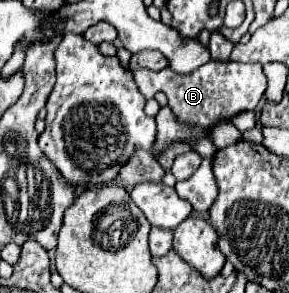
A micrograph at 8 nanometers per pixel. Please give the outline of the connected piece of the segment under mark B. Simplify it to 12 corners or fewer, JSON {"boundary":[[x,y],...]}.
{"boundary":[[210,61],[188,75],[138,69],[146,99],[164,91],[180,121],[210,131],[254,111],[260,63]]}

